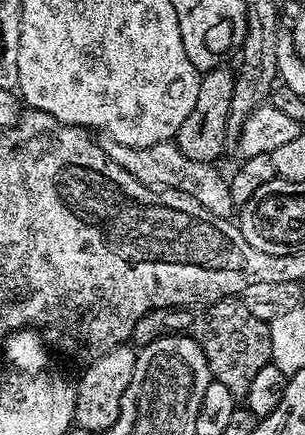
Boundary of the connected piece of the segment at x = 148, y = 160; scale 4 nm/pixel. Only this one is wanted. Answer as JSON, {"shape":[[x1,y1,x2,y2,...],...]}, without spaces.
{"shape":[[103,137,100,145,110,159,120,164,124,172,140,180,140,184,164,190,179,190,196,199,205,210,212,212,212,216,229,219,235,217,236,207,227,175,222,175,217,165,188,160,188,156,184,156,184,152,180,152,173,141,161,142,148,148,128,148,128,144,120,144,115,138]]}

